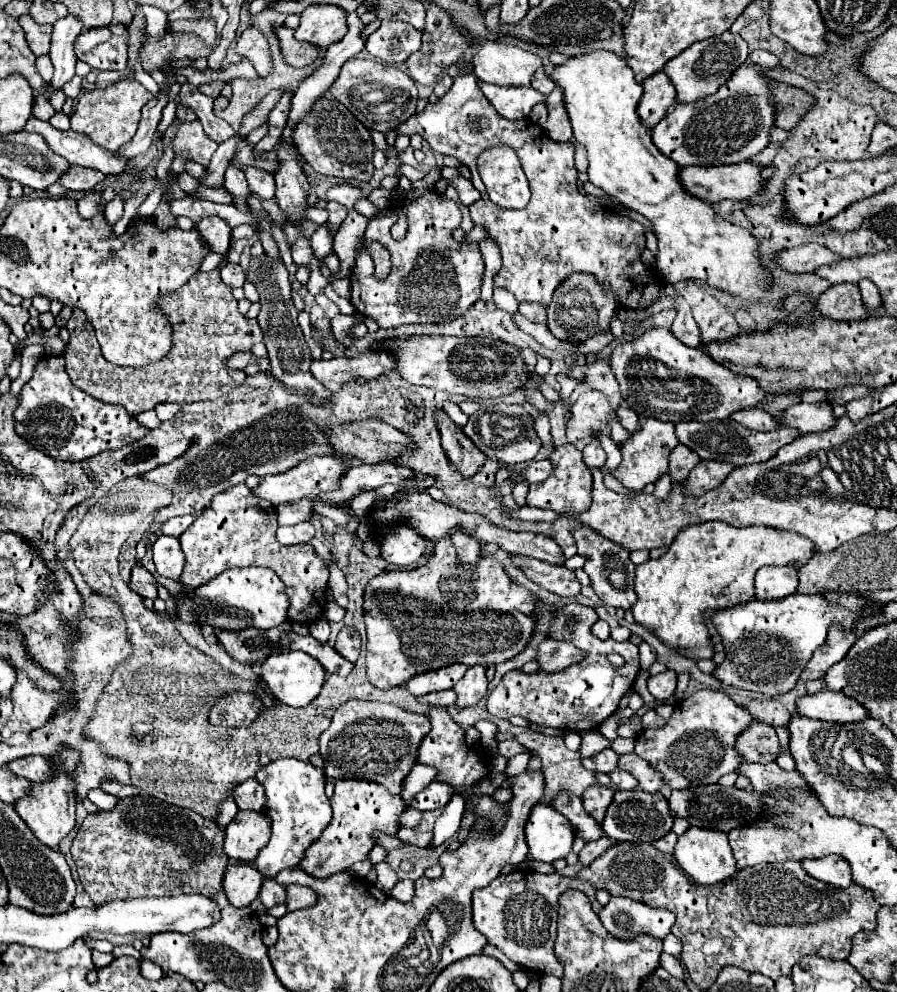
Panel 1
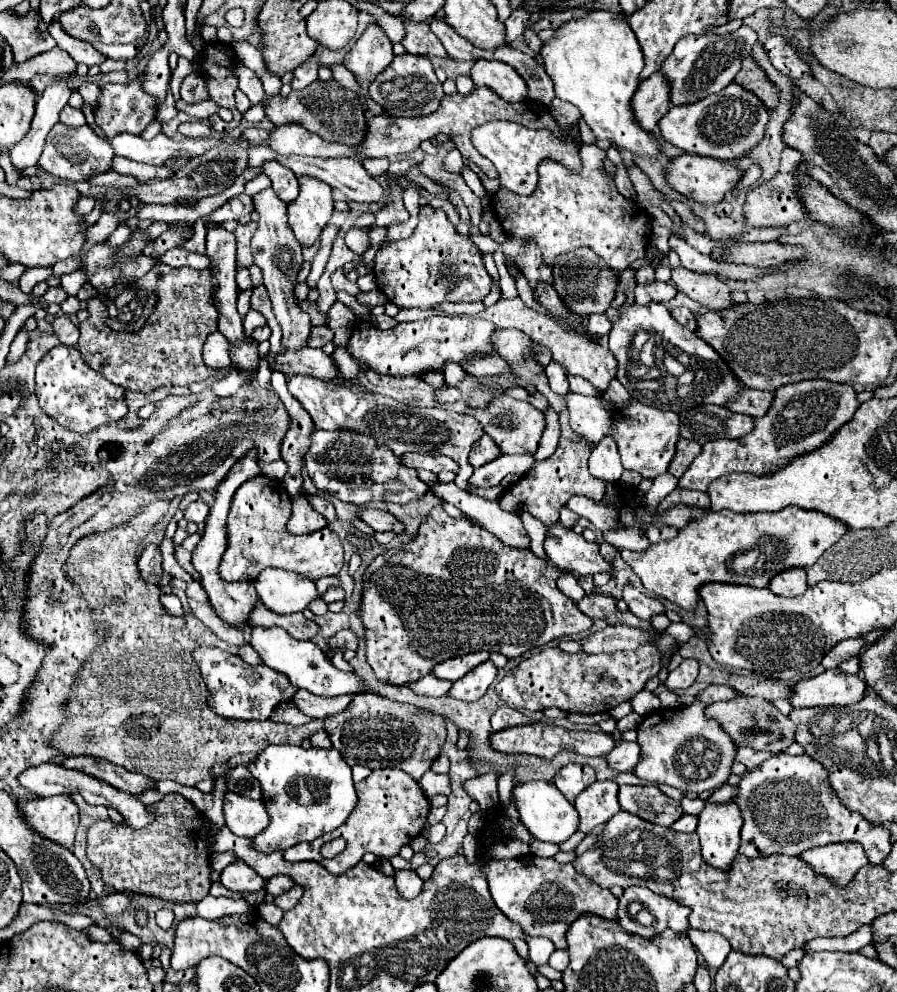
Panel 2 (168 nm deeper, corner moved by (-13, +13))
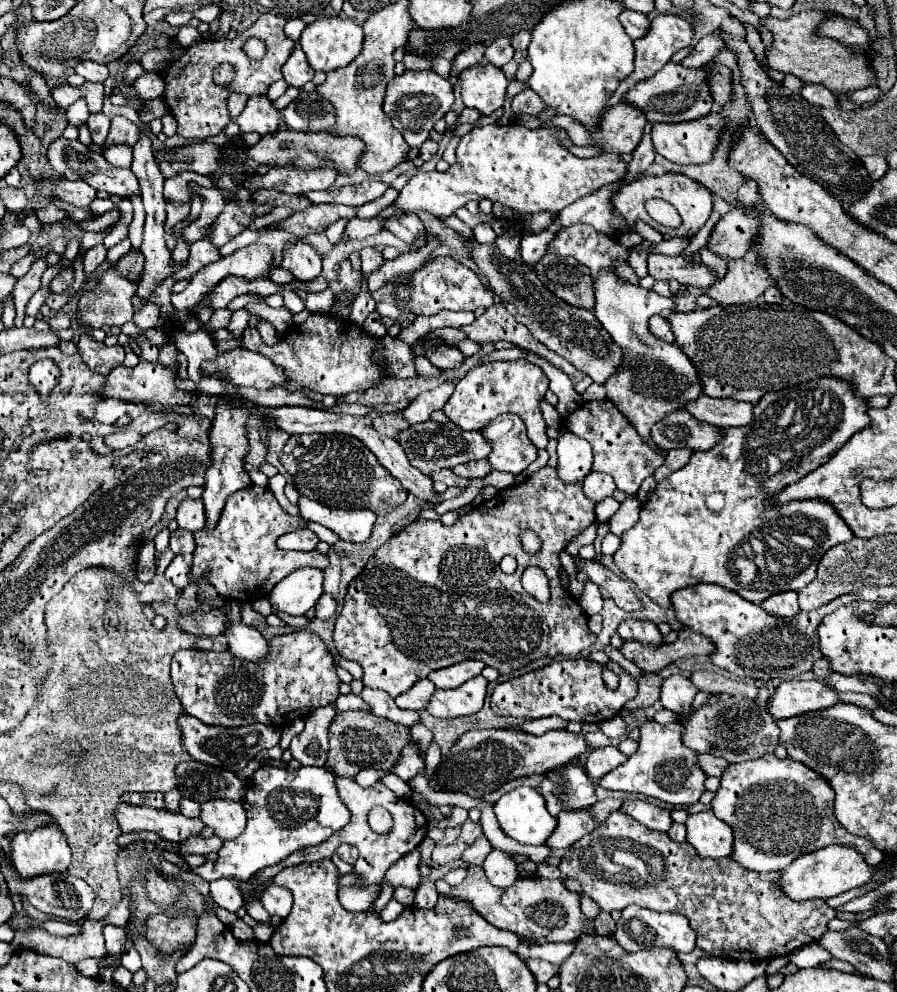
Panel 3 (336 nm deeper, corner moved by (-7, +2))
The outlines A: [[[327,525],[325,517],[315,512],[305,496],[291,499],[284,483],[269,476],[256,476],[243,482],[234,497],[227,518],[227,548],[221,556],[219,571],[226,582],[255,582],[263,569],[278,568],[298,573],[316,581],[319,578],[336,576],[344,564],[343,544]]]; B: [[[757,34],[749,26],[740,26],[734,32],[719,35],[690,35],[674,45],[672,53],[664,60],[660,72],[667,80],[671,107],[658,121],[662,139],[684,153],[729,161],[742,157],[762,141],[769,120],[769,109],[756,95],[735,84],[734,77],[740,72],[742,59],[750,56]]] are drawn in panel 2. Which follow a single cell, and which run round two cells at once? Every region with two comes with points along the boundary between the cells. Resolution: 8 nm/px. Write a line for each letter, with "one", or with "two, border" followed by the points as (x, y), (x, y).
A: two, border (291, 499), (291, 512), (285, 525), (289, 533), (308, 534), (327, 526)
B: two, border (732, 82), (728, 83), (716, 94), (710, 94), (694, 103), (671, 105)

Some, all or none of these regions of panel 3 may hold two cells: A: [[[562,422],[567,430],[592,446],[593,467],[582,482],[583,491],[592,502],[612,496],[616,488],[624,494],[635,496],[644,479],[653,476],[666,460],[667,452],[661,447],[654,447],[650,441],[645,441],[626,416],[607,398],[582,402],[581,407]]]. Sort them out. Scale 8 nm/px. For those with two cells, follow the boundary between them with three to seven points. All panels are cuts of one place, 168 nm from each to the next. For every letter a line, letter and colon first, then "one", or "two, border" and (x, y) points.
A: two, border (592, 470), (595, 469), (602, 473), (607, 473), (617, 487)

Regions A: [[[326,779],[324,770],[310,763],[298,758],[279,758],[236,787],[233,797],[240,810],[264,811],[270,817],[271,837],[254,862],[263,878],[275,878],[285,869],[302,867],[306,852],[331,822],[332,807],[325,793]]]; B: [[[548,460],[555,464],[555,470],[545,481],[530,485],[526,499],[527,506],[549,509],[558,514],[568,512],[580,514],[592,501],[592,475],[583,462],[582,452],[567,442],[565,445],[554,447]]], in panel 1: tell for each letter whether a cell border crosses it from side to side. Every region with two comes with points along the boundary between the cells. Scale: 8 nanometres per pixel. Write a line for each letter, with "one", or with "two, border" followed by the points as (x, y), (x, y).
A: two, border (254, 777), (264, 789), (264, 810)
B: one

